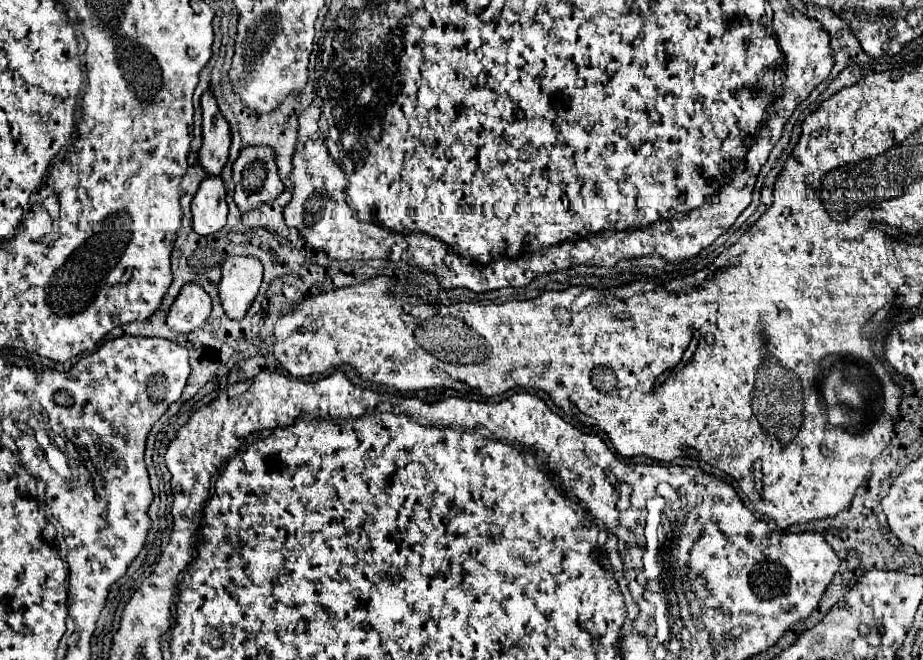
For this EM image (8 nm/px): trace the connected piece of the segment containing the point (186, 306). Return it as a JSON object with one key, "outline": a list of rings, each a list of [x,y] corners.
{"outline":[[[188,283],[182,287],[176,301],[172,303],[166,323],[174,331],[190,333],[206,323],[210,311],[212,311],[210,295],[200,285]]]}

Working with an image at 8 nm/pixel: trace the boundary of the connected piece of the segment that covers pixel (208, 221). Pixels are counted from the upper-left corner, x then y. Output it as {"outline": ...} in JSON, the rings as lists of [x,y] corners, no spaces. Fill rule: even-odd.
{"outline":[[[206,177],[192,199],[194,231],[200,235],[220,231],[226,225],[226,215],[228,215],[226,185],[222,177]]]}

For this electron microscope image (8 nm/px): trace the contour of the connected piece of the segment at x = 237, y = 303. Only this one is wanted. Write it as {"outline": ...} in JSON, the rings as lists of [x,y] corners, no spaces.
{"outline":[[[236,255],[222,263],[220,299],[228,317],[242,319],[262,283],[262,263],[256,257]]]}

